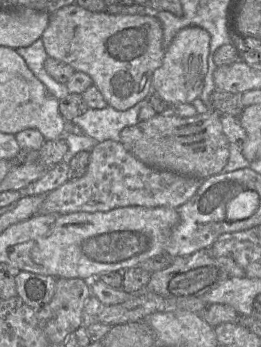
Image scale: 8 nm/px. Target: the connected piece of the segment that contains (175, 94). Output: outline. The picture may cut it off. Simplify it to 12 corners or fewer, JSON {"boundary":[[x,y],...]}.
{"boundary":[[180,30],[153,73],[168,105],[191,104],[203,90],[210,35]]}

